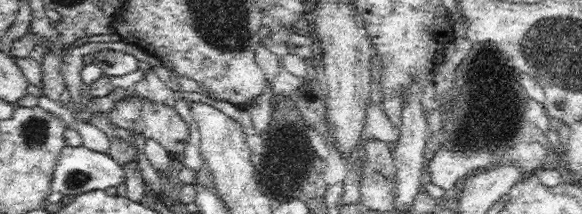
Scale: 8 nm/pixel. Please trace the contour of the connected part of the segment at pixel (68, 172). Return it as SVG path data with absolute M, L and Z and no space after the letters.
M66 146L63 148L53 174L52 193L60 193L63 197L78 197L86 192L105 190L110 187L118 187L126 181L122 165L116 163L107 153L96 152L87 147Z

